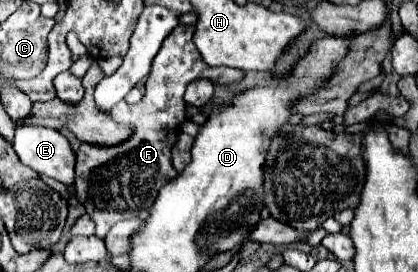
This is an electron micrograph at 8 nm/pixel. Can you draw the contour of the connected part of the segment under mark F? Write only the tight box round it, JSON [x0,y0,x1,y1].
[73,25,243,238]

